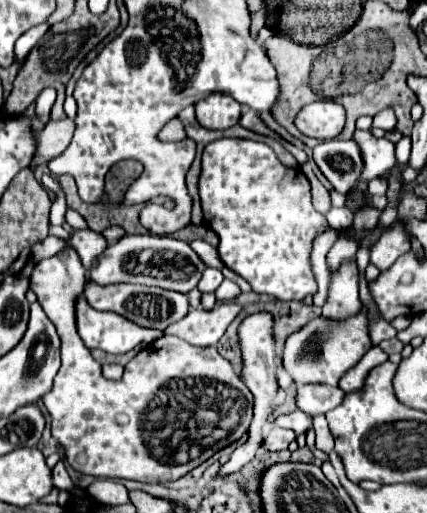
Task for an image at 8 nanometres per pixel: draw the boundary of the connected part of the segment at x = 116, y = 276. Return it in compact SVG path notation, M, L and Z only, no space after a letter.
M126 234L118 242L110 244L94 260L88 278L100 286L130 282L130 284L158 286L188 294L192 288L198 286L204 268L206 264L182 240L176 240L172 236L156 236L156 234Z

